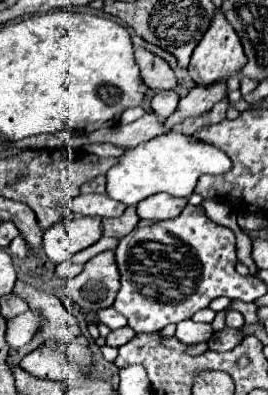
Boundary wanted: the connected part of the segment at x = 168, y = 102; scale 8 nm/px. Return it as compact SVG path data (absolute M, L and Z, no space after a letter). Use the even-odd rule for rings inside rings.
M165 90L165 92L157 92L151 98L151 110L153 114L157 114L159 118L167 118L171 112L175 112L175 106L179 104L179 96L173 90Z

